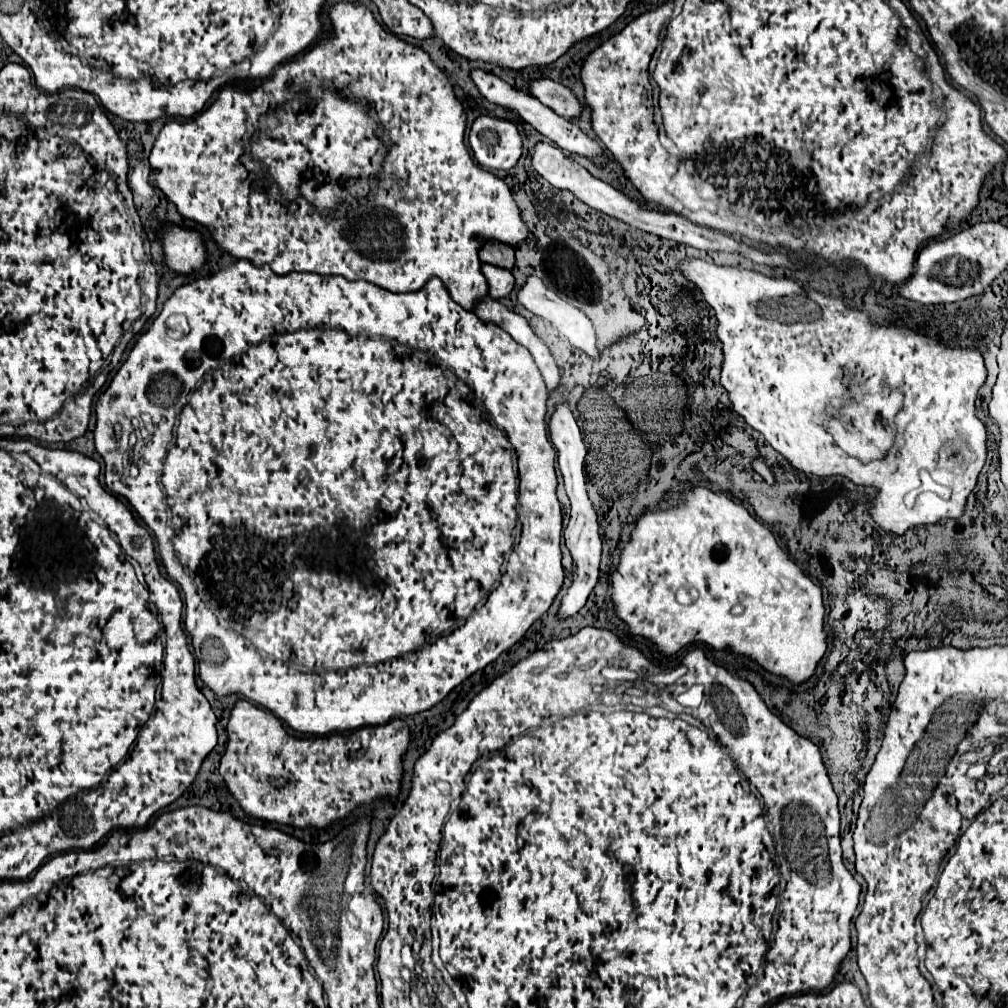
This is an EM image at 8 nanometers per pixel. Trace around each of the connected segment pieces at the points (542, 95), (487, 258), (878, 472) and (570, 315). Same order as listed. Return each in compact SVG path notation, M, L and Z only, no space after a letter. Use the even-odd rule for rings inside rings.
M548 78L532 80L530 94L564 118L576 118L582 112L582 106L576 100L576 96L570 92L570 88L566 88L560 82L554 82Z
M486 242L486 246L478 250L478 256L482 262L502 266L506 270L510 270L514 264L514 248L502 246L502 242Z
M688 260L688 262L684 262L684 264L682 264L682 266L680 266L680 268L682 268L682 272L684 272L684 276L686 276L686 278L690 278L690 280L692 280L692 282L694 282L694 284L696 284L696 286L698 286L698 288L700 288L700 290L702 290L702 294L704 294L704 300L706 300L706 302L708 302L708 304L710 304L710 306L712 306L712 308L714 308L714 310L716 310L716 318L718 318L718 330L716 330L716 332L718 332L718 338L720 338L720 340L722 340L722 344L724 344L724 348L722 348L722 350L724 350L724 362L722 362L722 378L720 378L720 384L722 384L722 386L724 386L724 388L726 388L726 392L728 392L728 394L730 394L730 400L732 400L732 406L734 406L734 410L736 410L736 412L738 412L738 414L740 414L740 416L742 416L742 418L744 418L744 420L746 420L746 422L748 422L748 424L750 424L750 426L752 426L752 428L754 428L754 430L758 430L758 432L760 432L760 434L762 434L762 436L764 436L764 438L766 438L766 442L768 442L768 444L770 444L770 446L772 446L772 448L774 448L774 450L776 450L776 452L780 452L780 454L782 454L782 456L784 456L784 458L786 458L786 460L788 460L788 462L790 462L790 464L792 464L792 466L794 466L794 468L796 468L796 470L802 470L802 472L810 472L810 474L816 474L816 476L822 476L822 478L824 478L824 476L834 476L834 474L842 474L842 476L846 476L846 478L850 478L850 480L852 480L852 482L856 482L856 484L868 484L868 486L876 486L876 488L880 488L880 496L878 496L878 498L876 498L876 502L874 502L874 506L870 506L870 508L868 508L868 512L870 512L870 514L872 514L872 518L874 518L874 520L876 520L876 522L878 522L878 524L880 524L880 526L882 526L882 528L884 528L884 530L886 530L886 532L892 532L892 534L904 534L904 532L906 532L906 530L908 530L908 528L912 528L912 526L920 526L920 524L932 524L932 522L938 522L938 520L942 520L942 518L958 518L958 516L962 516L962 510L964 510L964 504L966 504L966 498L968 498L968 494L970 494L970 492L972 492L972 488L974 488L974 486L976 486L976 478L978 478L978 472L980 472L980 470L982 470L982 466L984 466L984 460L986 460L986 428L984 428L984 424L982 424L982 422L980 422L980 420L978 420L978 418L976 418L976 416L974 416L974 400L976 400L976 394L978 394L978 390L980 390L980 386L982 386L982 384L984 384L984 380L986 380L986 368L984 368L984 360L982 360L982 354L980 354L980 352L978 352L978 350L960 350L960 348L948 348L948 346L944 346L944 344L940 344L940 342L938 342L938 340L930 340L930 338L926 338L926 336L922 336L922 334L920 334L920 332L910 332L910 330L900 330L900 328L892 328L892 326L880 326L880 328L874 328L874 326L872 326L872 324L870 324L870 320L868 320L868 316L866 316L866 314L864 314L864 312L860 312L860 310L850 310L850 308L846 308L846 306L844 306L844 304L842 304L842 302L840 302L840 300L836 300L836 298L828 298L828 296L824 296L824 294L820 294L820 292L810 292L810 294L808 294L808 292L806 292L806 290L802 290L802 288L800 288L800 286L798 286L798 284L796 284L796 282L792 282L792 280L788 280L788 278L768 278L768 276L764 276L764 274L760 274L760 272L752 272L752 270L742 270L742 268L724 268L724 266L716 266L716 264L708 264L708 262L702 262L702 260ZM810 296L822 296L822 302L816 302L816 300L814 300L814 298L810 298ZM886 382L888 382L888 384L890 384L890 386L896 386L896 392L888 392L888 390L886 390L886 388L884 388L884 386L886 386ZM856 384L858 384L858 386L862 386L862 388L864 388L864 392L866 392L866 402L850 402L850 406L842 406L842 404L840 404L840 406L838 406L838 408L836 408L836 410L832 410L832 422L830 422L830 416L828 416L828 406L830 406L830 400L834 400L834 398L838 398L838 400L842 400L842 402L848 402L848 400L850 400L850 396L852 396L852 394L850 394L850 388L852 388L852 386L856 386ZM846 452L848 452L848 454L858 454L858 456L876 456L876 454L880 454L880 456L886 456L886 454L888 454L888 456L886 456L886 458L884 458L884 460L878 460L878 462L870 462L870 460L860 460L860 462L858 462L858 460L856 460L856 458L854 458L854 456L848 456L848 454L846 454ZM920 470L928 470L928 472L930 472L930 476L932 476L932 478L934 478L934 480L936 480L936 482L938 482L938 484L942 484L942 486L950 486L950 490L952 490L952 496L950 496L950 500L942 500L942 498L940 498L940 496L936 496L936 494L928 494L928 496L926 496L926 494L916 494L916 498L914 498L914 504L912 504L912 506L906 506L906 502L904 502L904 500L906 500L906 496L908 496L908 494L910 494L910 492L918 492L918 488L920 488Z
M526 276L526 282L524 286L518 290L518 302L530 310L532 314L544 318L544 320L550 320L556 328L560 328L562 336L576 348L584 350L588 356L596 358L598 356L598 348L596 348L596 336L594 336L594 328L592 328L592 322L590 318L578 310L576 306L568 304L566 300L562 300L556 292L552 292L550 288L546 288L546 284L540 280L540 278L534 278L534 276Z

